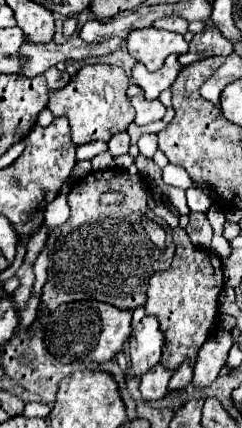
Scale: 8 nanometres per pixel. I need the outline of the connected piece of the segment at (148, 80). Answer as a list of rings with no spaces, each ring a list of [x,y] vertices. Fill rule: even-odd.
[[[170,55],[164,61],[164,65],[154,73],[148,71],[142,63],[134,65],[132,81],[142,87],[144,97],[150,101],[150,99],[158,99],[158,95],[174,83],[174,79],[180,73],[180,69],[182,69],[182,65],[178,63],[178,55]]]

